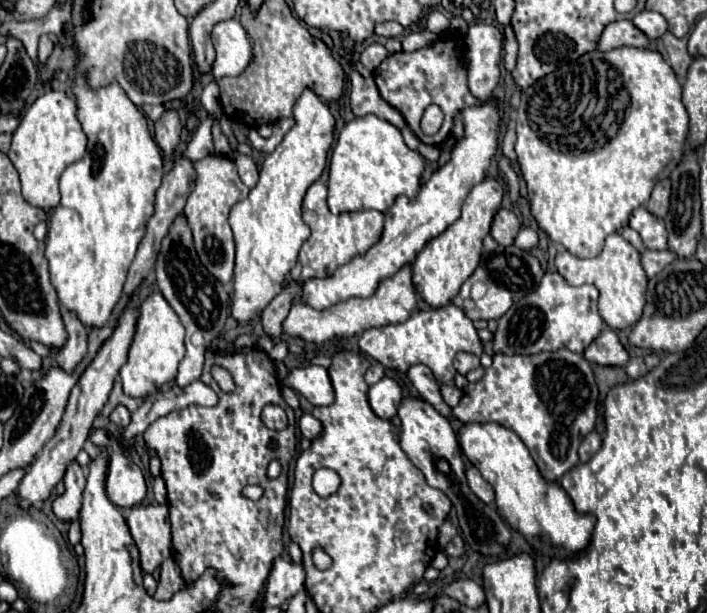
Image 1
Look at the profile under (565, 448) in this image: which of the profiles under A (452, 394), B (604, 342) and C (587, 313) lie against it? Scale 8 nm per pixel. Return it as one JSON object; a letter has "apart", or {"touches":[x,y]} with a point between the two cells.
{"A":{"touches":[459,400]},"B":{"touches":[586,359]},"C":{"touches":[538,353]}}

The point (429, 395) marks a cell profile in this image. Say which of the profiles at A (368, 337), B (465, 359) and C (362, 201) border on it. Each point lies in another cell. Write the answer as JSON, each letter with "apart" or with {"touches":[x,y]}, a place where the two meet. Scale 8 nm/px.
{"A":{"touches":[427,367]},"B":"apart","C":"apart"}

